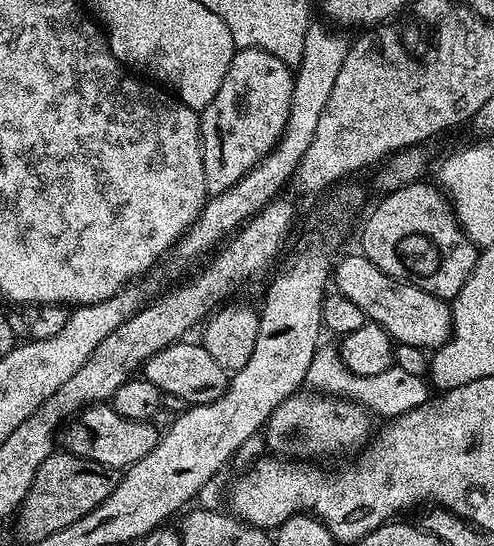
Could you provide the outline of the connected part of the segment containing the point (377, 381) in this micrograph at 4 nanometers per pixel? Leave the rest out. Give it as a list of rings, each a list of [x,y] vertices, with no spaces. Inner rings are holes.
[[[323,345],[313,356],[313,362],[306,373],[307,385],[319,393],[349,398],[365,407],[371,413],[377,412],[383,418],[398,417],[412,408],[429,401],[430,388],[423,377],[409,375],[399,366],[392,366],[376,376],[356,376],[343,364],[341,353],[330,346]],[[311,385],[311,386],[310,386]]]

